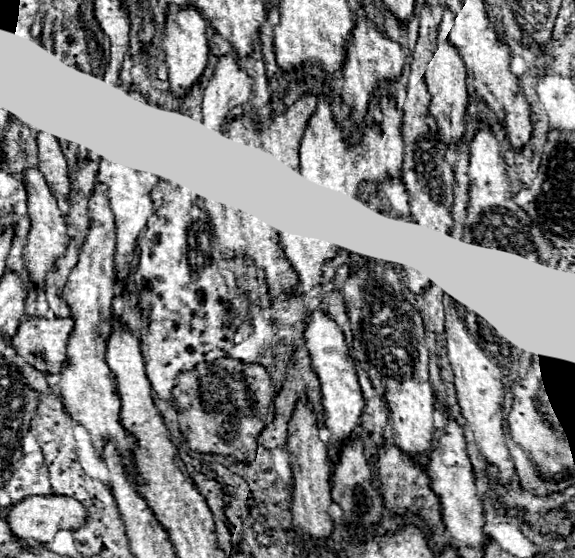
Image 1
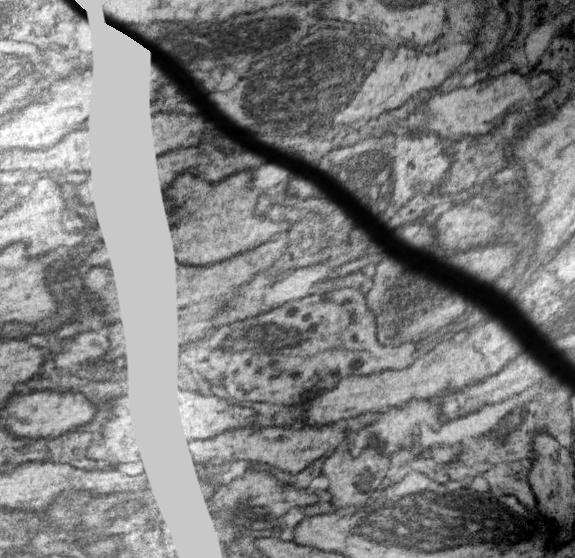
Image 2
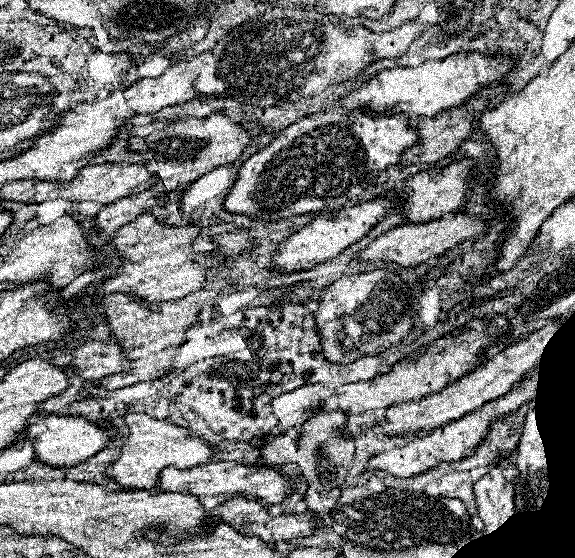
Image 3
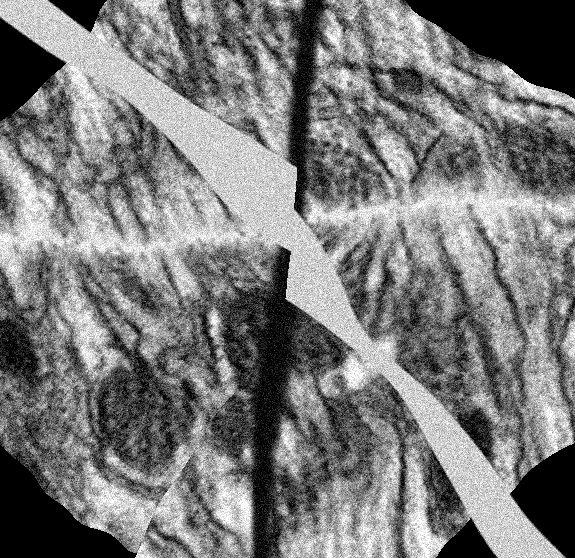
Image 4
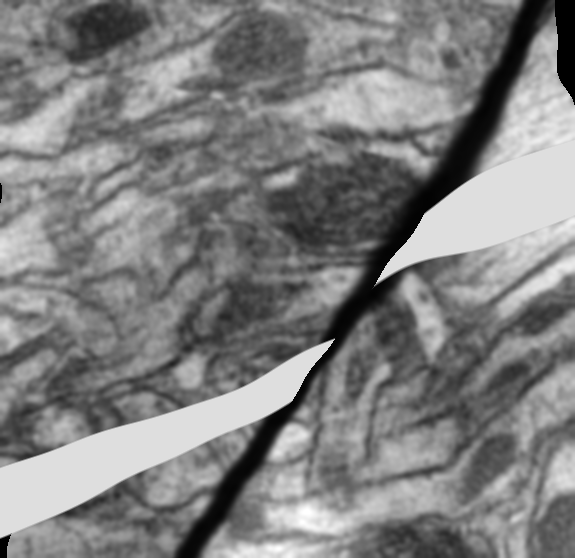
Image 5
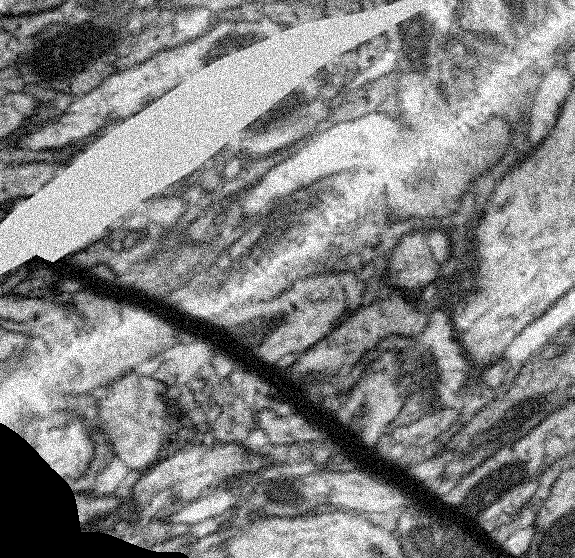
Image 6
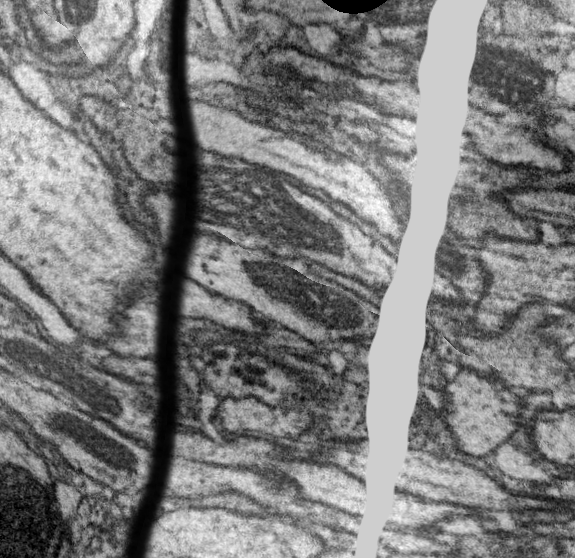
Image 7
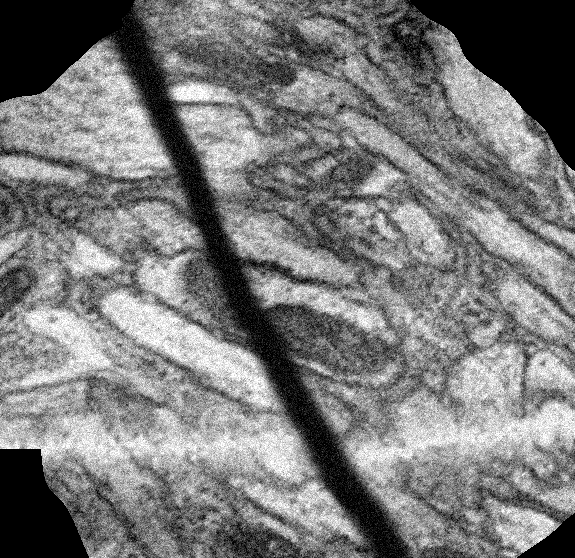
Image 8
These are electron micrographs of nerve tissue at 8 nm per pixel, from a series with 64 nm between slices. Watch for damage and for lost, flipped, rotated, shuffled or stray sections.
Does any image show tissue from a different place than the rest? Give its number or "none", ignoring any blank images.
none

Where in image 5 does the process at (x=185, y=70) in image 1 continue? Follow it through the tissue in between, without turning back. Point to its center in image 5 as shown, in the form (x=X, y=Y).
(x=59, y=428)

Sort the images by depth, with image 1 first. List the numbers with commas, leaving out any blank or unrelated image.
1, 2, 3, 4, 5, 6, 7, 8

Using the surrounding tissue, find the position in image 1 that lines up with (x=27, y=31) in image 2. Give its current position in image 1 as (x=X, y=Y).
(x=563, y=19)

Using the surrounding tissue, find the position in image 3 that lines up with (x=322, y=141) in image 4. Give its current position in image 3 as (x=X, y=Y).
(x=228, y=410)

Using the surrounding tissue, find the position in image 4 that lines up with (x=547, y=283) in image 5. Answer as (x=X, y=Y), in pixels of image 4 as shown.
(x=421, y=493)

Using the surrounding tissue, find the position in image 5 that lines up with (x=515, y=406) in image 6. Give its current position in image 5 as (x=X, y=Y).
(x=499, y=370)

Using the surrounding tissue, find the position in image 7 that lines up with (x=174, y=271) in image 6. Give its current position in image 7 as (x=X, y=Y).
(x=378, y=223)

